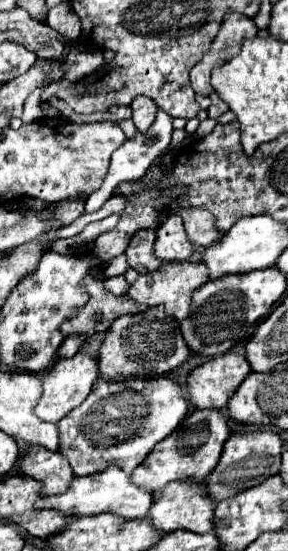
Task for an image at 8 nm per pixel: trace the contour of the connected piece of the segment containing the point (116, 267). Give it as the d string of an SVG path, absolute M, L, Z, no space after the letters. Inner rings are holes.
M125 253L113 258L104 270L104 276L106 278L111 278L114 276L121 275L125 273L128 268L127 258Z

